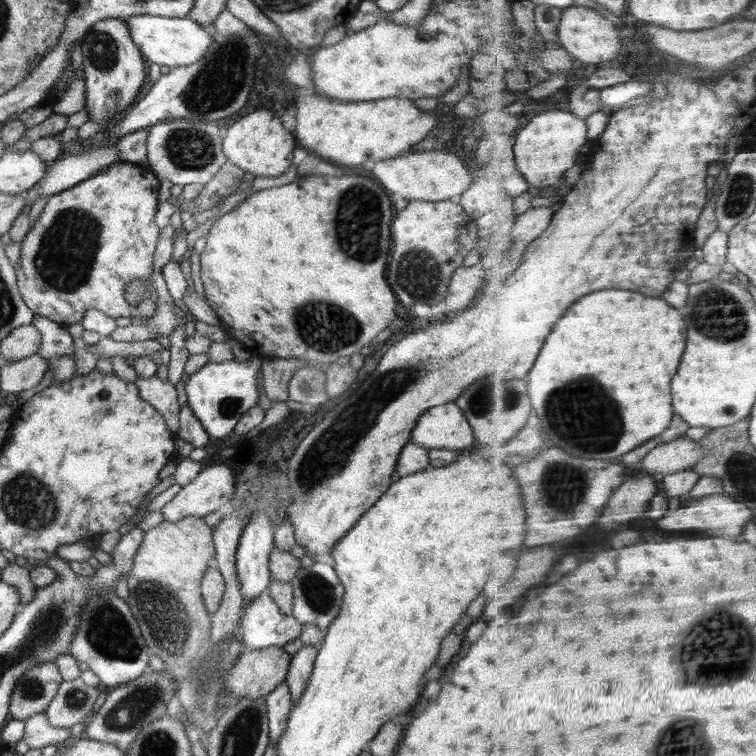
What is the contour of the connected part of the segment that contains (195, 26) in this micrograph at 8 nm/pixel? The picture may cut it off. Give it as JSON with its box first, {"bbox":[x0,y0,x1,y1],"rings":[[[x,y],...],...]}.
{"bbox":[125,15,212,66],"rings":[[[136,15],[125,19],[132,40],[146,60],[160,66],[188,66],[198,62],[212,44],[210,30],[197,22],[184,18],[166,18],[150,15]]]}

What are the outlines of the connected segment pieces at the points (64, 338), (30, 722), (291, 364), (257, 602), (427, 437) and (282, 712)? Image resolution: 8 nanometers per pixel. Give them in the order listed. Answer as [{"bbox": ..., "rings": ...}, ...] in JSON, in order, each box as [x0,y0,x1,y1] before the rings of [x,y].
[{"bbox":[31,314,74,361],"rings":[[[35,314],[31,325],[42,336],[41,348],[37,353],[44,361],[56,360],[62,356],[74,358],[74,338],[68,332],[68,326],[54,322],[41,314]]]},{"bbox":[23,713,71,748],"rings":[[[44,713],[34,714],[24,721],[23,739],[29,748],[46,748],[71,740],[70,729],[52,726]]]},{"bbox":[261,357,305,402],"rings":[[[276,357],[264,360],[261,364],[262,386],[266,396],[273,402],[289,400],[288,383],[298,369],[305,367],[304,362],[294,358]]]},{"bbox":[239,592,303,651],"rings":[[[263,592],[241,611],[239,629],[244,651],[250,651],[269,646],[283,647],[287,642],[299,639],[303,624],[292,615],[282,614],[273,598]]]},{"bbox":[410,404,474,450],"rings":[[[444,404],[430,408],[418,418],[410,441],[428,449],[472,450],[474,433],[456,404]]]},{"bbox":[265,682,293,742],"rings":[[[282,682],[265,696],[267,717],[269,720],[269,737],[272,742],[278,742],[287,729],[287,722],[293,707],[290,687]]]}]

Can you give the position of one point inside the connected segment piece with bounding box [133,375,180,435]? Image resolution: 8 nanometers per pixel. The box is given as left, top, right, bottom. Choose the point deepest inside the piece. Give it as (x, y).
(162, 395)

